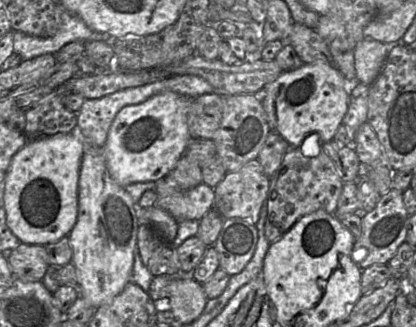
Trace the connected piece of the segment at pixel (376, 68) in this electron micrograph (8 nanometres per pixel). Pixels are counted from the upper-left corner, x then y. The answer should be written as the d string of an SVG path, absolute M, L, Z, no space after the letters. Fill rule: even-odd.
M364 38L354 48L356 78L370 86L378 77L388 53L397 44Z

